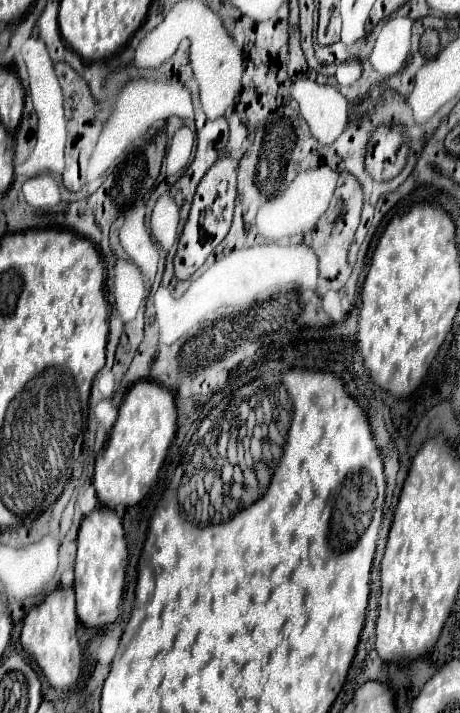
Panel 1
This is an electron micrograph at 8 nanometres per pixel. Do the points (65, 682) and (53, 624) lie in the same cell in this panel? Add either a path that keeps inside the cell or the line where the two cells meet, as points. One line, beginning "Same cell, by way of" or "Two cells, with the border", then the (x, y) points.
Same cell, by way of (52, 653)

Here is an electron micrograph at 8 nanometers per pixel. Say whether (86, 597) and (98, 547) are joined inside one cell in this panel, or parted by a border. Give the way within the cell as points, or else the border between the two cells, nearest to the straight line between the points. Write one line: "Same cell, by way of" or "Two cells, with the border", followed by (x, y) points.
Same cell, by way of (91, 571)

